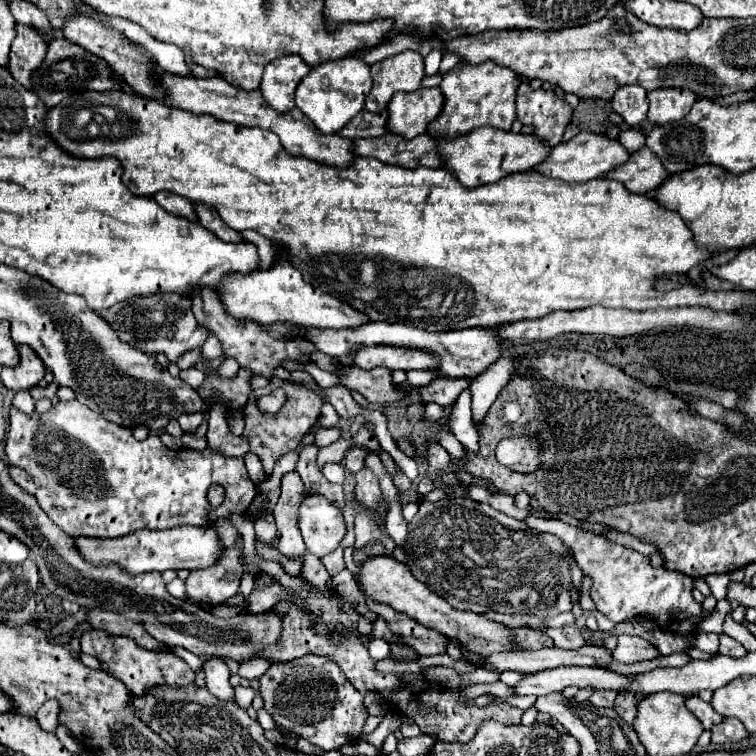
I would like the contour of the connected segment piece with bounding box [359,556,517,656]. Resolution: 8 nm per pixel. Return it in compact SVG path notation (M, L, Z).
M387 556L367 558L363 562L363 566L361 566L359 580L361 580L365 592L373 600L389 604L397 612L405 612L413 620L421 622L427 628L433 628L433 630L445 634L451 640L459 640L459 644L463 644L467 650L471 650L475 654L491 656L495 652L517 650L517 646L515 646L515 642L511 638L511 628L509 626L487 620L483 614L463 612L463 610L451 608L441 596L433 594L423 582L415 580L415 576L409 572L409 568L405 564L401 564L401 562L397 562L395 558L387 558Z

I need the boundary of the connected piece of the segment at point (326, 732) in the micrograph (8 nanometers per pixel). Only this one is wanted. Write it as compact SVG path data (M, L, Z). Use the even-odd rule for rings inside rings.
M307 654L291 662L275 662L259 682L259 694L273 720L323 750L337 750L355 742L369 716L357 688L343 676L333 660L325 660L323 656Z

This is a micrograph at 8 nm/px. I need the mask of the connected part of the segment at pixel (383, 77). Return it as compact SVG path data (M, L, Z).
M405 50L371 66L373 88L365 100L365 110L381 112L399 90L415 92L425 78L425 60L421 54Z

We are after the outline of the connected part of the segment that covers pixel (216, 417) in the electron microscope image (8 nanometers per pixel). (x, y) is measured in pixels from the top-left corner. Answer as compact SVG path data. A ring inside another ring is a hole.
M219 402L213 404L207 412L207 446L213 452L219 452L223 456L243 456L245 452L249 452L247 448L247 440L243 440L241 436L235 436L229 426L227 426L227 418L225 418L226 406Z

